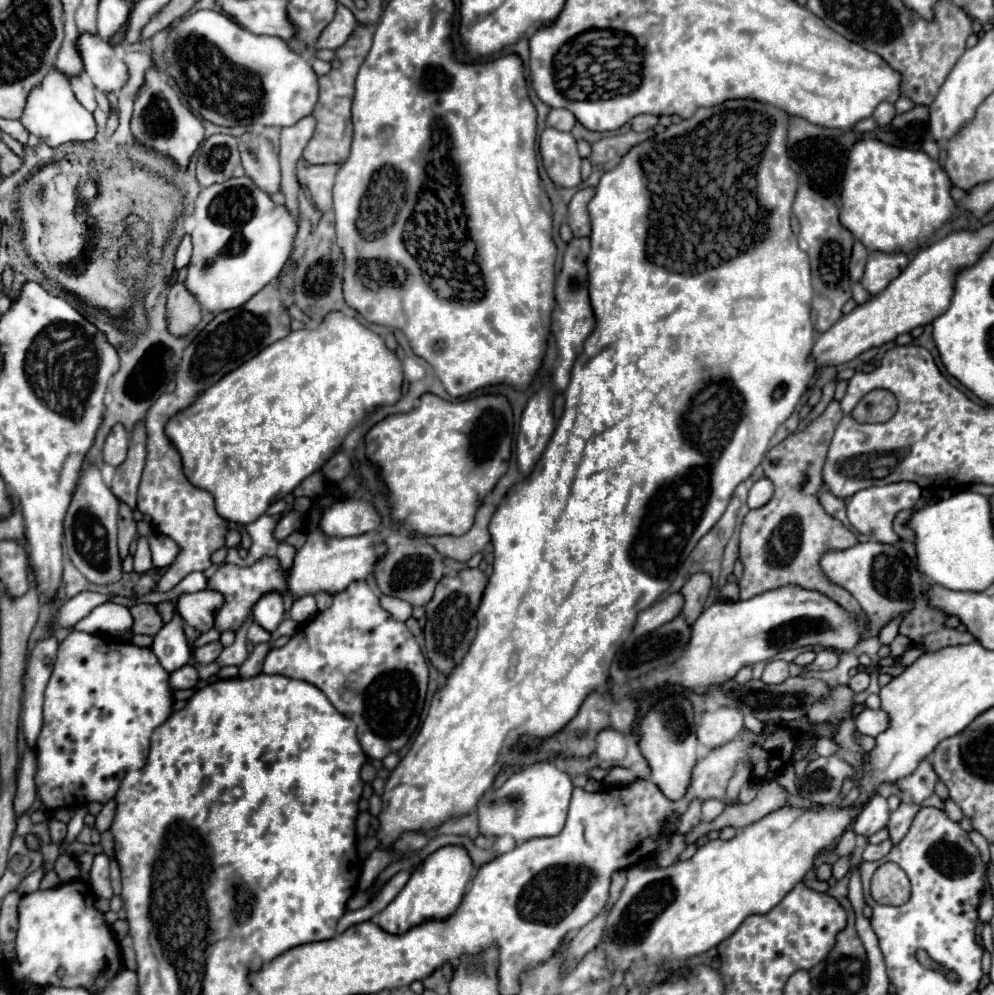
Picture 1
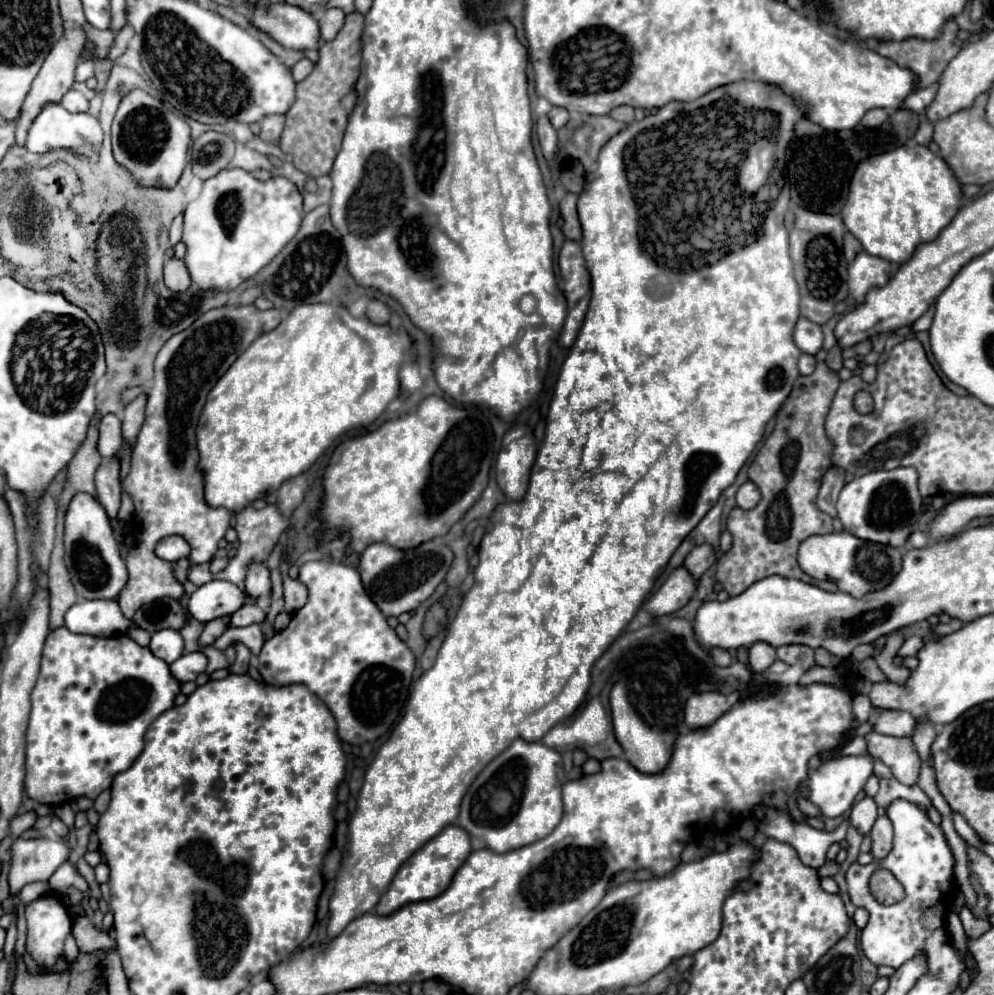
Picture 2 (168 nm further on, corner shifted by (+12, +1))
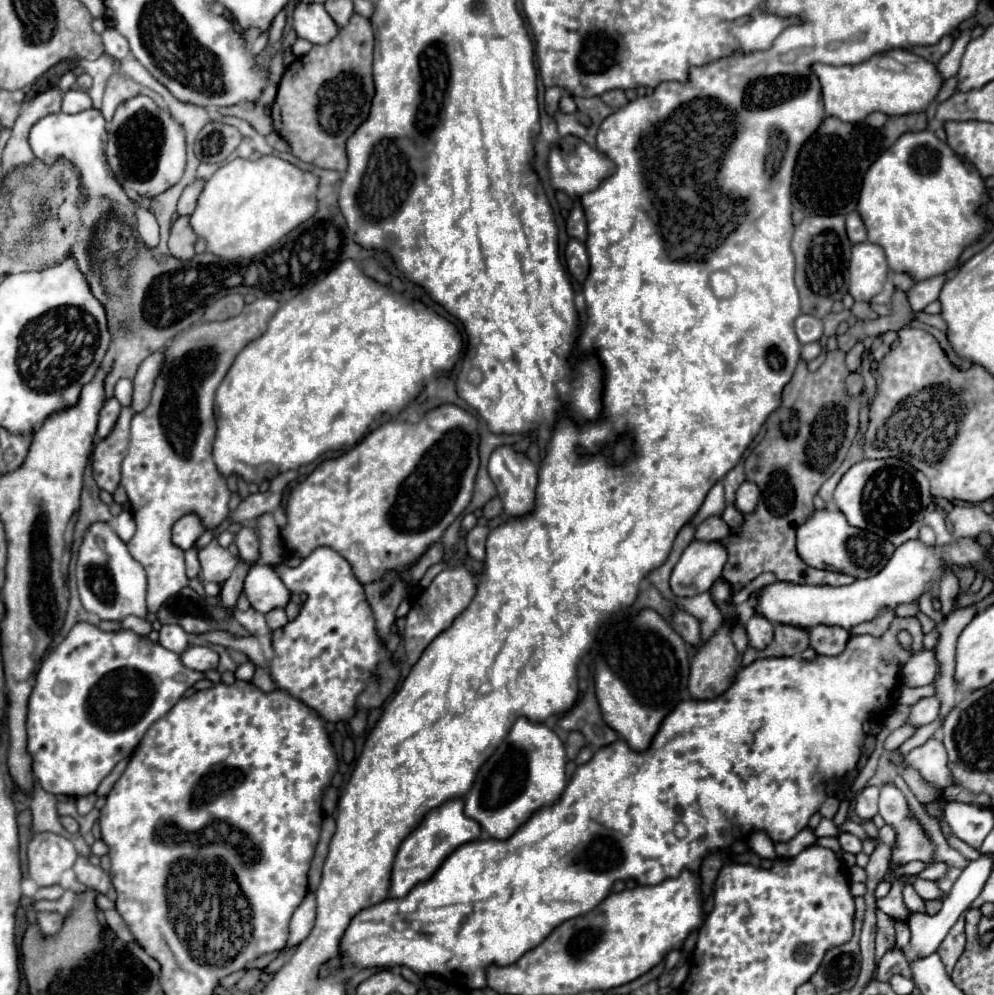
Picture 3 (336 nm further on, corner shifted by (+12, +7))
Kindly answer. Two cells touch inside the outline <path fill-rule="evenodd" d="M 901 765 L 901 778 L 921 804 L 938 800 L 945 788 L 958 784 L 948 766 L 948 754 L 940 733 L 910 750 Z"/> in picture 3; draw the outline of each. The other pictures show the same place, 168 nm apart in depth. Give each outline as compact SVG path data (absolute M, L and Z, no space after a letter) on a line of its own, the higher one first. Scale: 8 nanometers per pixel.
M940 733L910 750L901 765L913 768L913 771L920 775L926 784L937 788L941 794L945 788L958 784L948 766L948 754Z
M903 767L903 769L901 769L901 778L906 781L908 788L912 790L912 794L914 794L914 797L916 797L921 804L927 805L929 802L934 802L942 796L940 790L933 788L930 784L926 784L924 780L921 779L921 776L913 771L913 768Z

